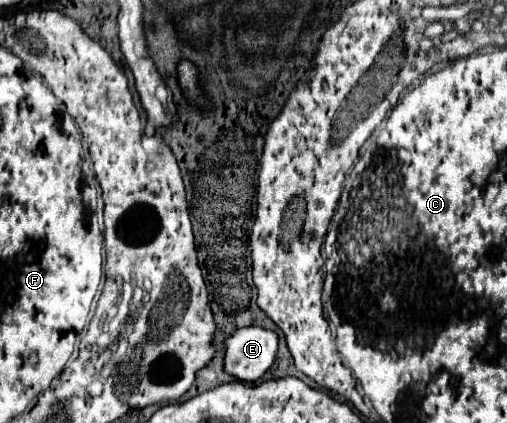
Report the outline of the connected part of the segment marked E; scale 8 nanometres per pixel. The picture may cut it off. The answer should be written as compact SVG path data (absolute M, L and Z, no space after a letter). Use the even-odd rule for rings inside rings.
M259 326L237 328L229 338L225 338L223 366L225 372L243 380L259 380L277 354L277 334Z

